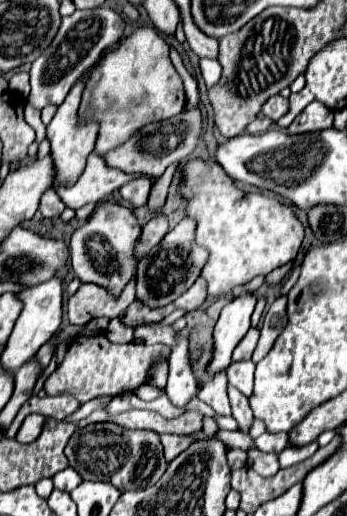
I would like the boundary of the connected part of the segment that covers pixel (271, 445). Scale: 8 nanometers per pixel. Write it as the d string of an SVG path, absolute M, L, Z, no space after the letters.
M279 433L279 435L261 435L255 439L255 447L265 453L281 453L283 449L289 447L289 435Z

